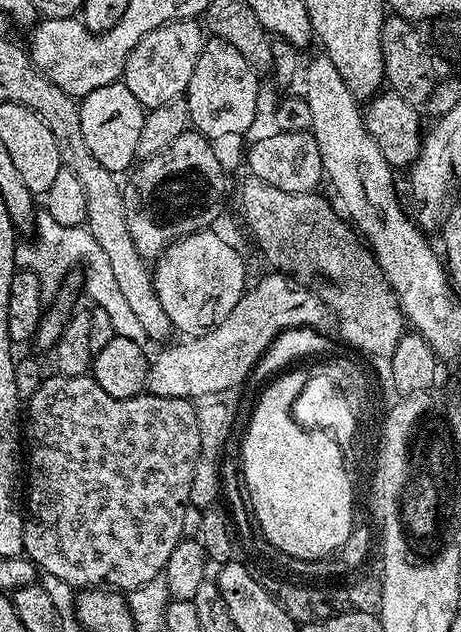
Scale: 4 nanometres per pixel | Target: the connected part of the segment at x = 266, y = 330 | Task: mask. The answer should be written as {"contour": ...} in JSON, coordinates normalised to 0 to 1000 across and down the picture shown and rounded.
{"contour":[[[581,432],[555,453],[551,448],[527,460],[523,475],[514,475],[514,487],[505,487],[505,494],[497,494],[497,500],[488,500],[488,506],[479,506],[479,513],[451,528],[388,538],[397,541],[382,547],[364,546],[354,551],[364,554],[349,555],[338,566],[330,565],[319,582],[317,622],[408,633],[482,625],[475,623],[482,617],[501,617],[538,603],[564,563],[614,522],[640,516],[701,516],[703,479],[690,464],[672,465],[662,454],[646,453],[646,445],[614,432]]]}

